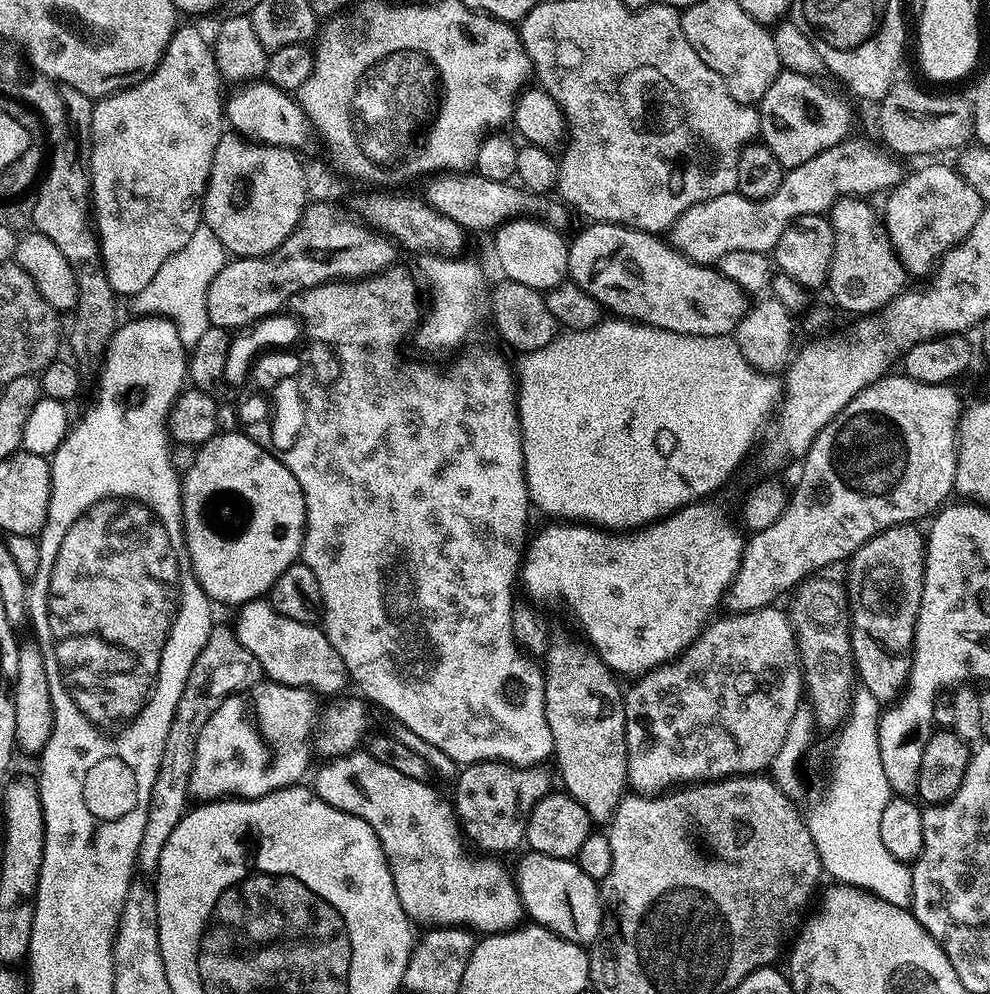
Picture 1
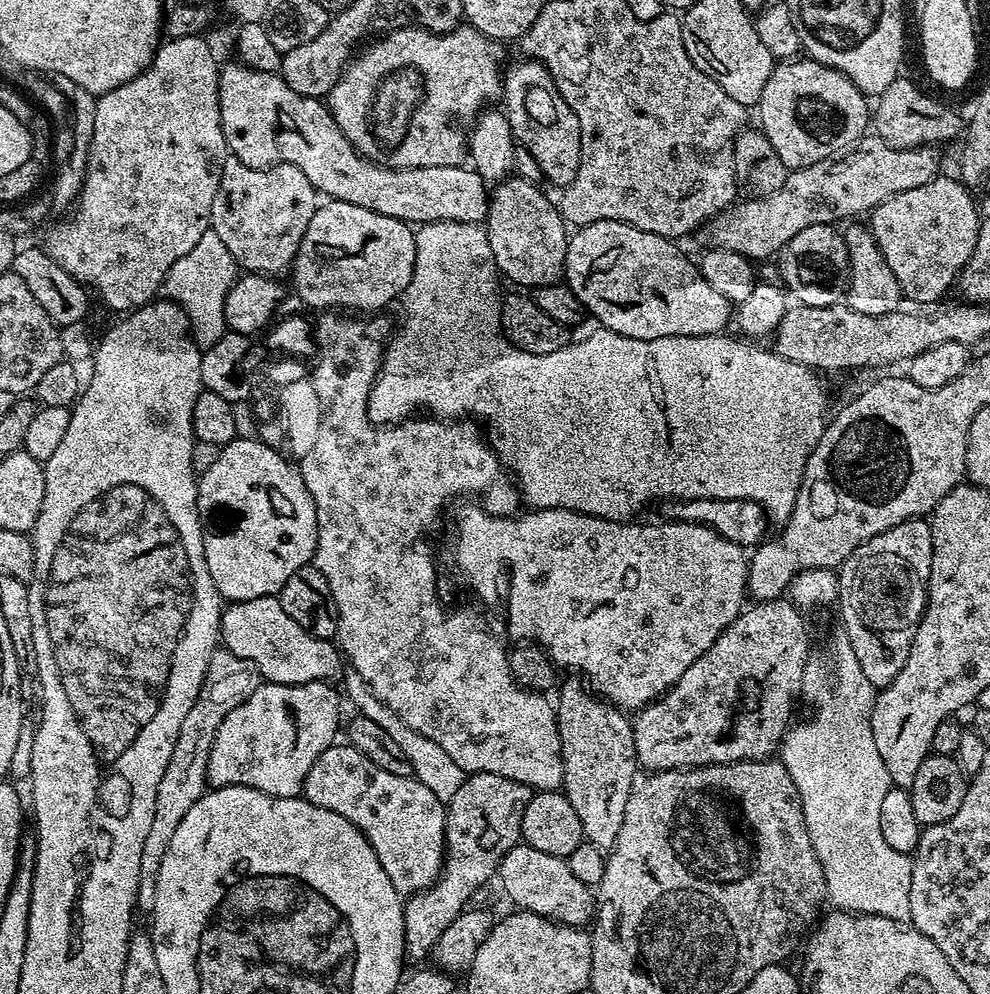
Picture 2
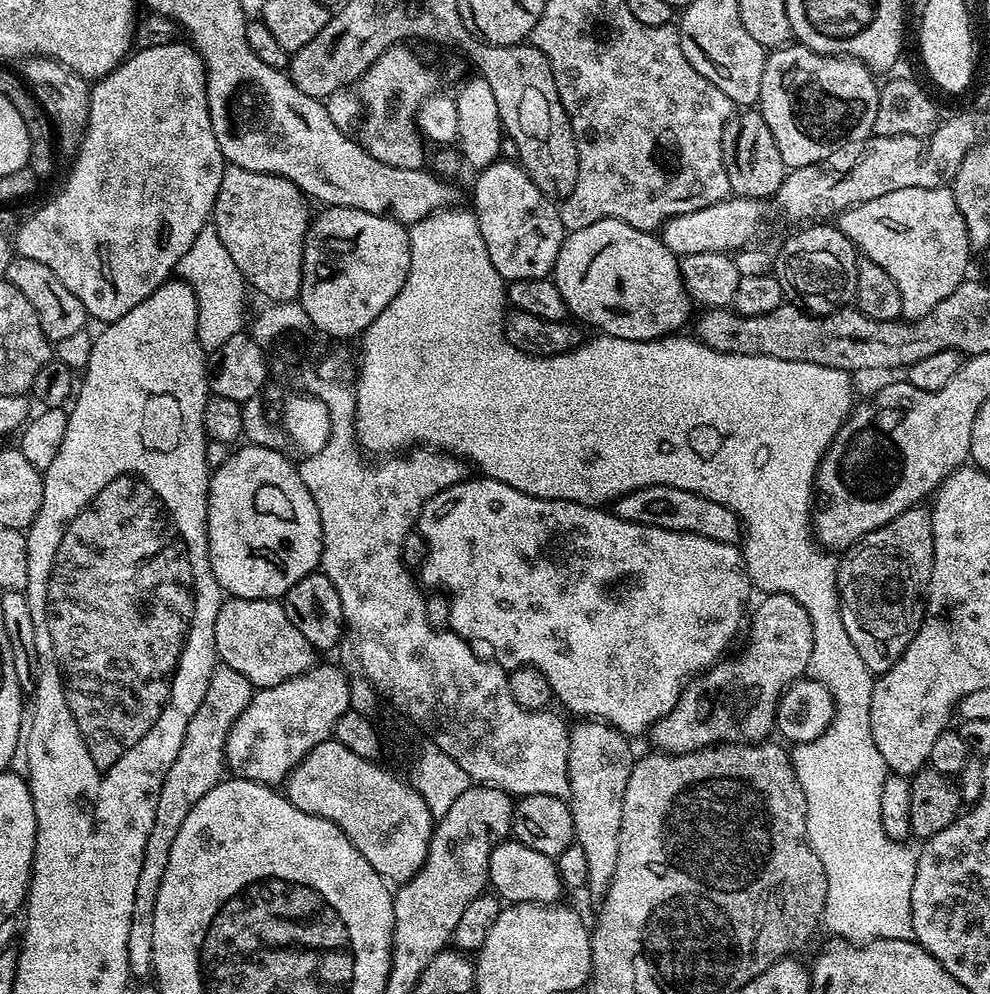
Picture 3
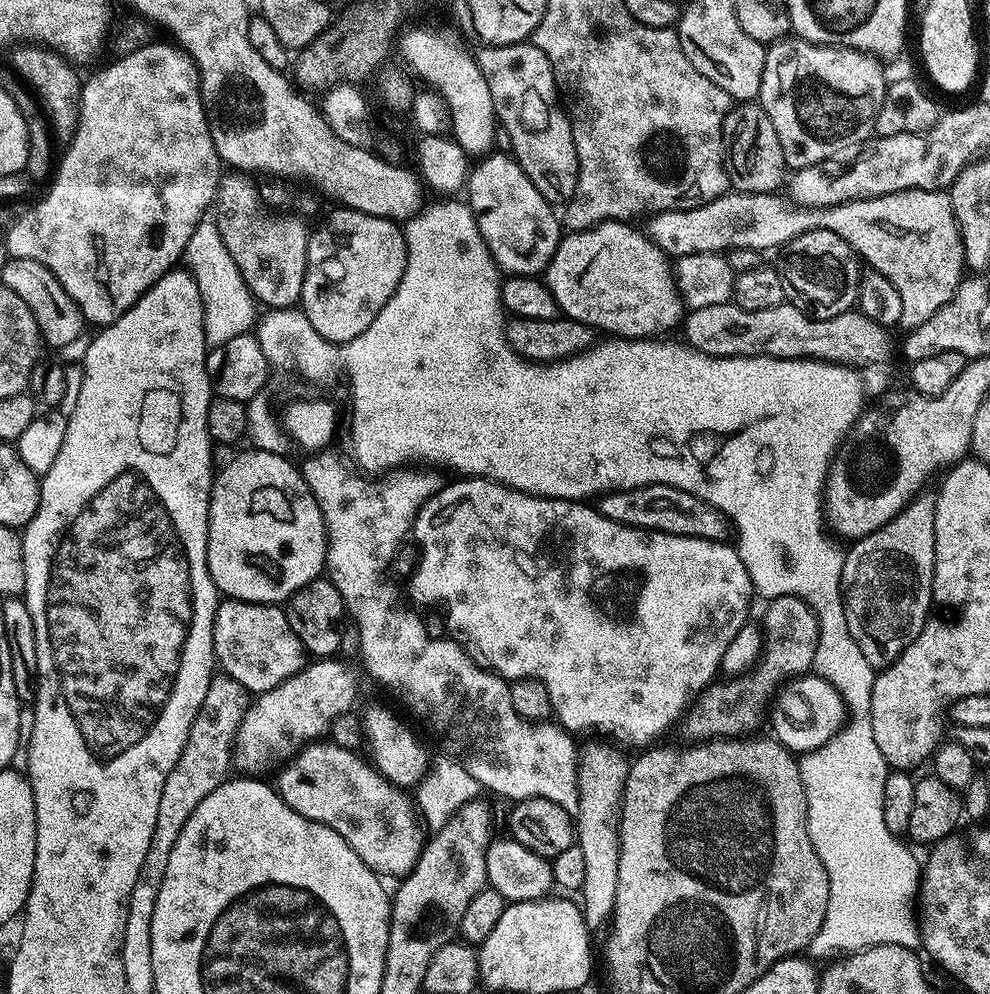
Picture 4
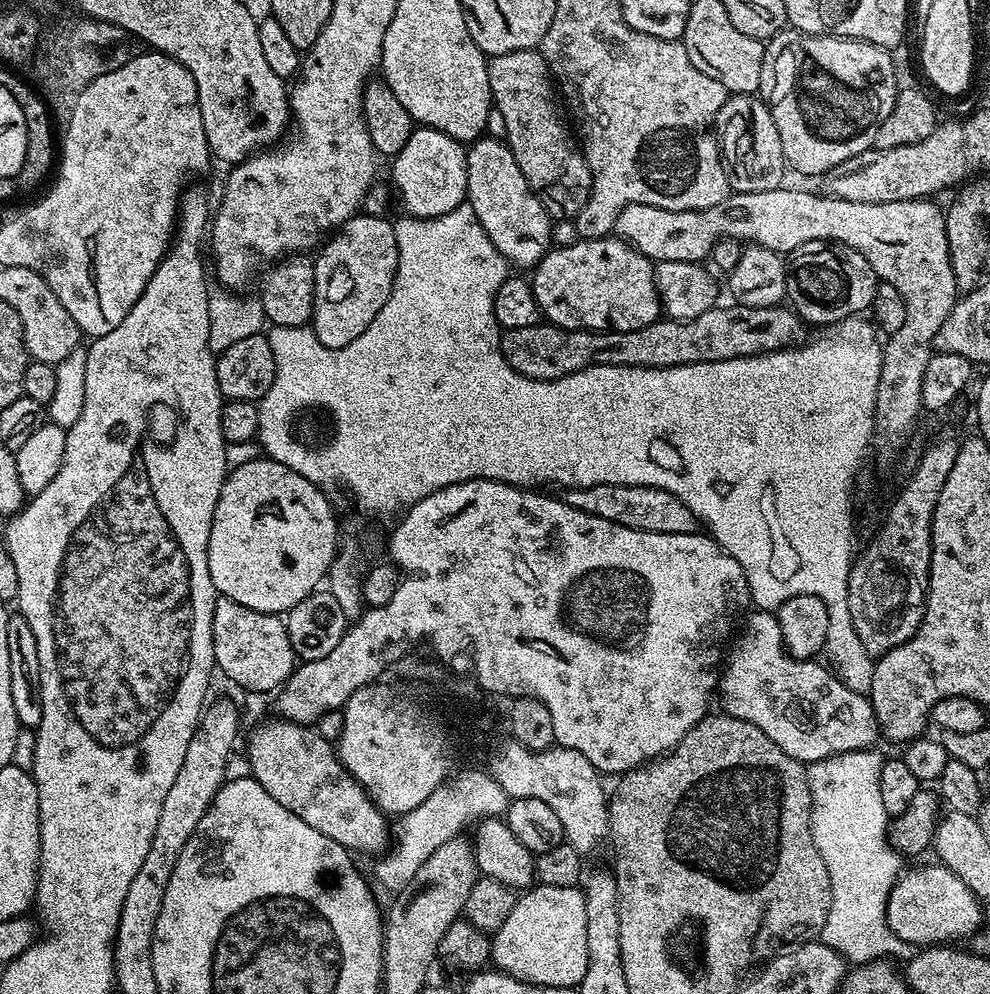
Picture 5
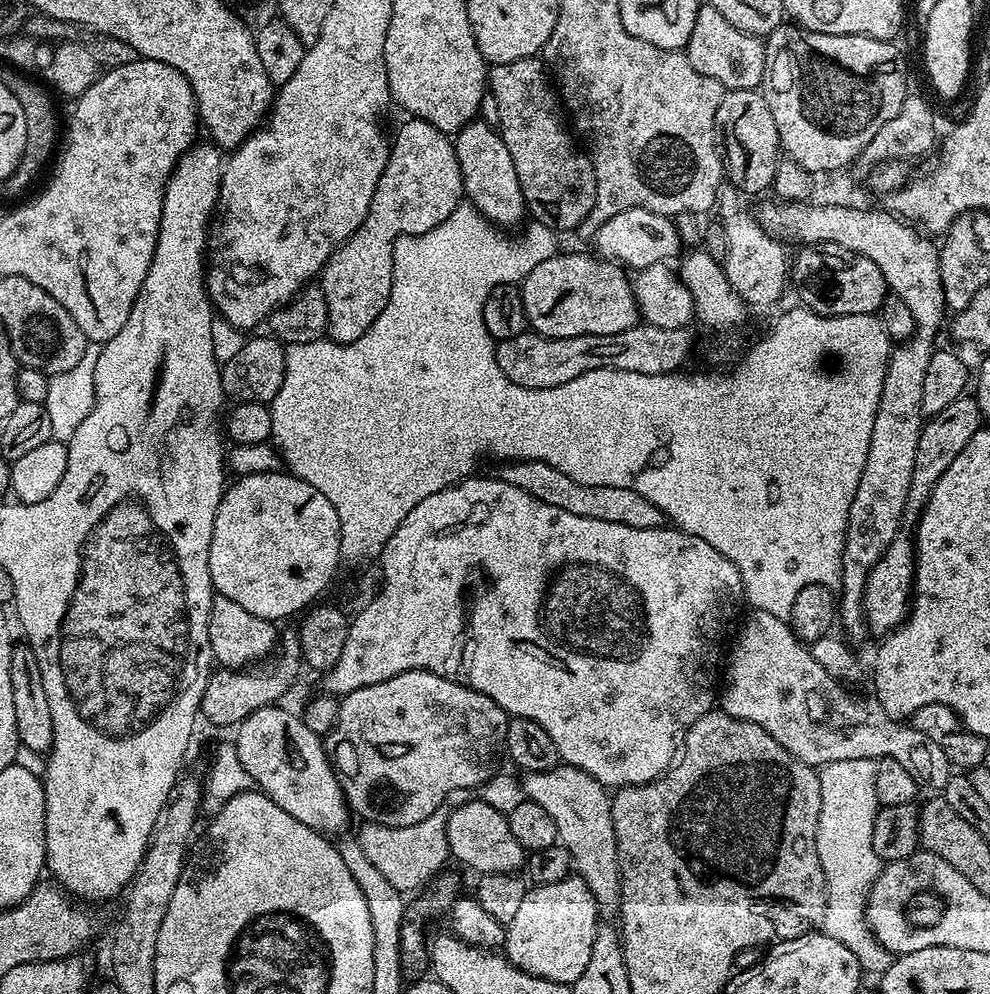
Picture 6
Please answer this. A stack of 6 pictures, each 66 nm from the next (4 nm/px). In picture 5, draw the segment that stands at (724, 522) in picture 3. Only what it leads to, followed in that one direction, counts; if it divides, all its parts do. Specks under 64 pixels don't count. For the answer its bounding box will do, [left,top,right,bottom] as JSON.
[562,484,698,534]

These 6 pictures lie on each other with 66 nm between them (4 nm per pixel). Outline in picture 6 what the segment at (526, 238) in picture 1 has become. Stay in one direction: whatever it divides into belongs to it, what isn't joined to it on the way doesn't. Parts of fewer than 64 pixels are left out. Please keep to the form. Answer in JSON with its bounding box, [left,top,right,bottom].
[454,118,526,230]

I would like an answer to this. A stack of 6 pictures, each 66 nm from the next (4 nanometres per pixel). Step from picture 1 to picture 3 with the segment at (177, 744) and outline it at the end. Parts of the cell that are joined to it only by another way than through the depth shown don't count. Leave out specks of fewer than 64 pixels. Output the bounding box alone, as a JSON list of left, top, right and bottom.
[128,667,254,977]

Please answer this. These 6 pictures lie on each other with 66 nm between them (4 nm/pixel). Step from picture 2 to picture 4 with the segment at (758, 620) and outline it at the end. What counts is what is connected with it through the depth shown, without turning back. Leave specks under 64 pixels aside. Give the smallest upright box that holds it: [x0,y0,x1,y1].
[687,596,819,738]

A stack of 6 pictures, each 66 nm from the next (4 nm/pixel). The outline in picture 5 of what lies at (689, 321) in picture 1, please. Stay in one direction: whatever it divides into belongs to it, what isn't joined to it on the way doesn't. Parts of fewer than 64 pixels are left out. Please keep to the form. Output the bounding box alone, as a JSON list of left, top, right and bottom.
[530,234,661,332]

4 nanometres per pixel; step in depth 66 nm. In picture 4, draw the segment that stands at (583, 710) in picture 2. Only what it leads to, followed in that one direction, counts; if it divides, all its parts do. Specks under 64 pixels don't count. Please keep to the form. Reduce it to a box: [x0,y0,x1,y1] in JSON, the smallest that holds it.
[575,746,629,934]

